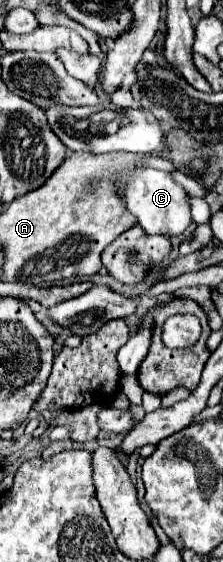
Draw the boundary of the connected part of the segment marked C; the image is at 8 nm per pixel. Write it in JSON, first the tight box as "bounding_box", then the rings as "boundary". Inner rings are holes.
{"bounding_box":[124,169,192,235],"boundary":[[[138,169],[134,173],[128,173],[128,177],[124,177],[128,181],[126,187],[126,205],[128,211],[134,213],[138,217],[138,225],[150,233],[150,235],[180,235],[184,233],[190,225],[192,225],[192,213],[190,213],[190,203],[188,203],[188,193],[184,187],[180,187],[170,173],[158,171],[158,169]]]}

